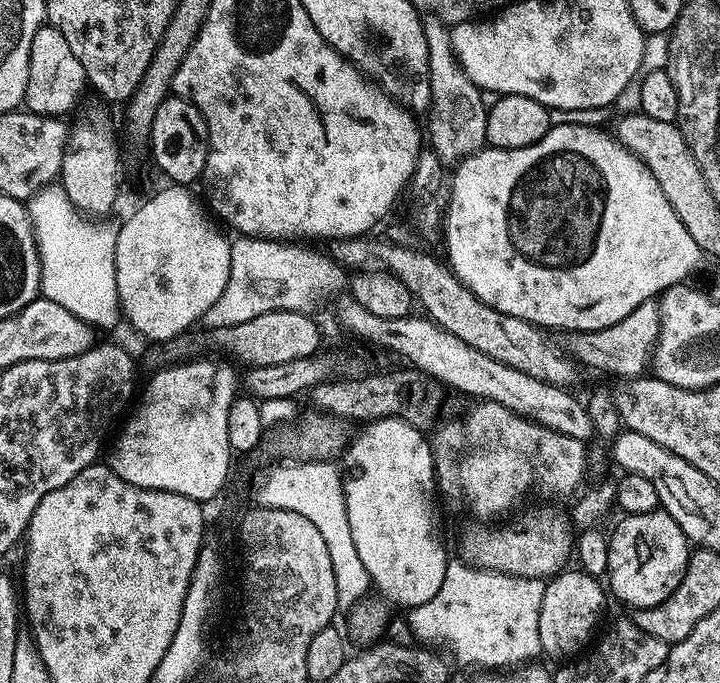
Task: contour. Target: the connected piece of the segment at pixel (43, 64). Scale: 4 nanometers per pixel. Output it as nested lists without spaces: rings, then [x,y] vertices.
[[[40,27],[34,34],[34,42],[30,42],[30,66],[24,91],[27,111],[37,112],[40,116],[63,117],[63,112],[73,111],[78,102],[76,98],[85,86],[84,67],[78,58],[74,58],[74,50],[70,50],[66,38],[62,38],[57,28]]]

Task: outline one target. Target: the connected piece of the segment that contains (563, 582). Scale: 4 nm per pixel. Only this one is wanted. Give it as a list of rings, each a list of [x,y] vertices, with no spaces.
[[[583,570],[575,571],[557,573],[544,587],[538,620],[539,642],[543,655],[556,659],[556,662],[573,659],[587,647],[590,631],[597,624],[604,604],[599,579]]]

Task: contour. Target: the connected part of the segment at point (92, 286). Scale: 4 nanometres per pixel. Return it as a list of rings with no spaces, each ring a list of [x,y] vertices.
[[[45,186],[27,201],[28,219],[36,237],[36,250],[40,254],[40,292],[50,302],[56,302],[78,319],[94,326],[95,329],[112,328],[121,323],[122,309],[118,298],[116,281],[116,234],[117,229],[95,224],[79,208],[72,204],[63,187]]]

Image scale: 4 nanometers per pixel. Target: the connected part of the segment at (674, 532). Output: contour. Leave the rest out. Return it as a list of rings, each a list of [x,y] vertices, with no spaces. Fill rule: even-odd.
[[[663,510],[633,516],[625,515],[623,519],[624,521],[613,532],[610,532],[606,580],[612,583],[613,594],[622,603],[629,604],[632,610],[653,608],[666,598],[670,598],[670,594],[674,594],[678,582],[682,582],[690,555],[690,541],[678,526],[678,522],[674,522],[672,515]]]

